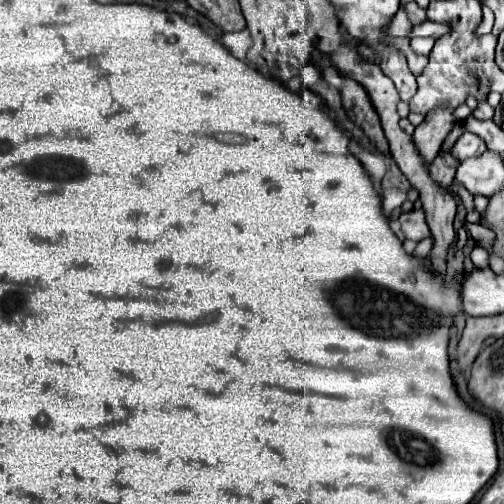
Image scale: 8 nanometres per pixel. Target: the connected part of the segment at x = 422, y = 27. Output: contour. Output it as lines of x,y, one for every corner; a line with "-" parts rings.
422,22
422,24
416,24
412,26
410,30
410,38
412,36
432,36
432,38
440,38
444,32
448,32
448,24
436,24
436,22

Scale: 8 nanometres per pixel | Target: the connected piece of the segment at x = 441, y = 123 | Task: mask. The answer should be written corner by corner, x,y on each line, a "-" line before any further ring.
440,108
440,112
428,114
424,122
416,126
412,140
426,166
430,166
432,160
438,156
440,146
448,136
448,132
452,130
452,126
454,126
454,112
448,108

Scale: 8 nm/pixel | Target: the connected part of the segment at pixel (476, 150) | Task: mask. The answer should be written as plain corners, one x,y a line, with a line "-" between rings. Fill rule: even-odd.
466,132
466,134
462,134
460,138
458,138
458,144
454,144
452,146
452,156
456,158
456,160
466,160
466,158
476,158
476,156
482,156
484,152
486,152
486,144
484,144
484,140
480,140
478,136
472,136
470,132

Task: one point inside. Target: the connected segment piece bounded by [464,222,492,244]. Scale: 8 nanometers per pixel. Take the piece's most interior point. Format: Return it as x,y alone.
476,231

